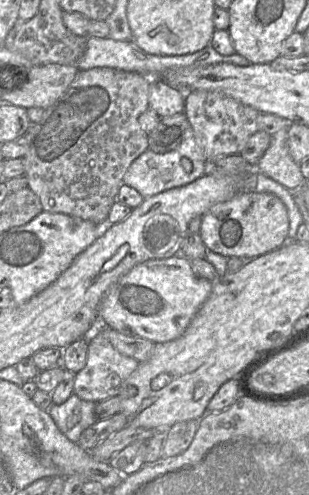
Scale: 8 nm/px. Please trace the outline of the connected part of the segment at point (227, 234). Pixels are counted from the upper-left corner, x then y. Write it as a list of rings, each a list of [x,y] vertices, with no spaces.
[[[242,191],[232,199],[211,207],[201,218],[200,236],[211,251],[225,256],[254,259],[283,246],[288,240],[289,216],[285,204],[272,193]]]

